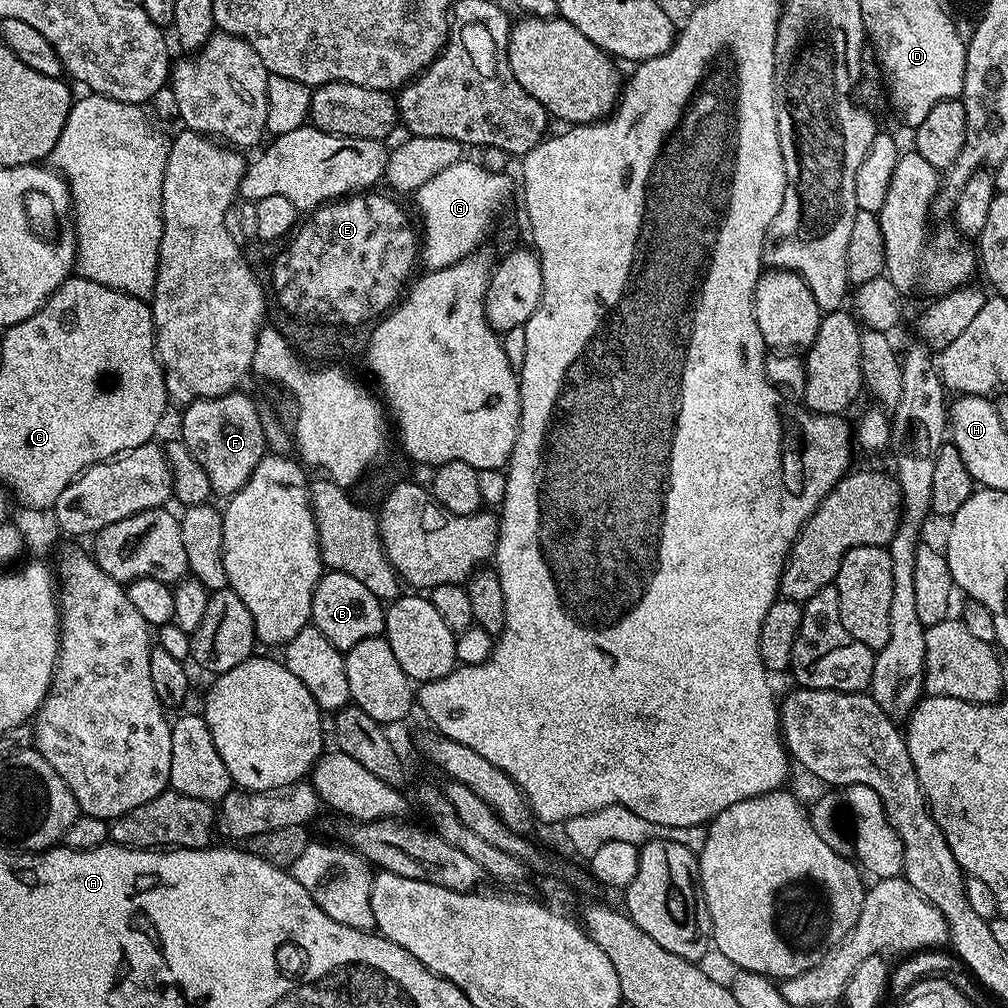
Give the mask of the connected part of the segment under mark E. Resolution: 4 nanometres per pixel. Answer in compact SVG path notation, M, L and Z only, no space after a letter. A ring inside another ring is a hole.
M352 194L321 204L277 254L272 264L272 288L289 317L329 326L352 326L348 324L364 324L383 317L401 299L409 283L408 275L418 264L418 232L412 229L407 214L391 200L391 195L368 195L372 194Z

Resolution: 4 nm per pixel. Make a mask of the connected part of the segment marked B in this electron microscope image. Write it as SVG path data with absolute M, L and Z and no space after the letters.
M328 570L321 575L314 590L311 623L322 630L326 638L330 638L332 645L347 650L358 646L358 642L366 638L374 638L383 633L385 611L385 605L374 594L370 594L370 590L366 590L366 586L358 582L358 578Z

